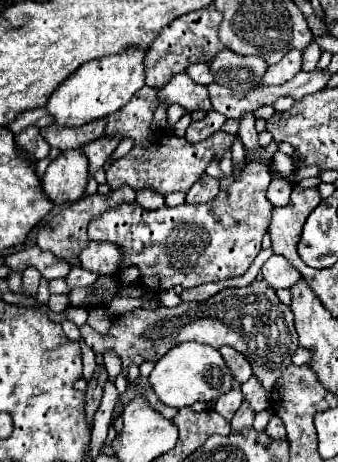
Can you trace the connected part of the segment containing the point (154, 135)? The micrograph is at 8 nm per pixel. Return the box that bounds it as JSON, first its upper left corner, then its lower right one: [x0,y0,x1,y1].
[105,86,235,194]

